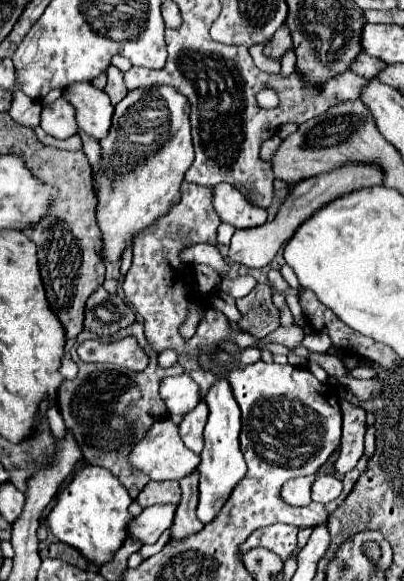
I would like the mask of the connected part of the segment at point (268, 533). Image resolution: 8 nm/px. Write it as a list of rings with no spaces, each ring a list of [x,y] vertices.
[[[268,525],[262,529],[256,529],[240,547],[238,547],[238,561],[242,561],[244,553],[254,549],[254,547],[266,547],[270,551],[274,551],[282,561],[288,561],[296,551],[298,551],[298,543],[296,543],[296,527],[294,525]]]

